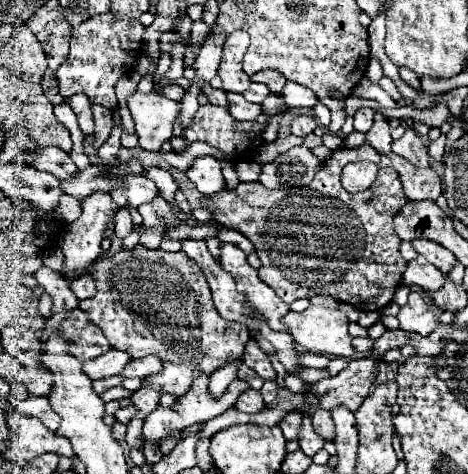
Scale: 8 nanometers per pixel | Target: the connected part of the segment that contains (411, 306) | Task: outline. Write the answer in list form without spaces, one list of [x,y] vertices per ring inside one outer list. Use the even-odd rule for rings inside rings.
[[[410,292],[408,304],[400,308],[396,318],[402,330],[428,336],[438,326],[438,316],[442,312],[444,310],[438,304],[434,304],[434,298],[430,294],[424,296],[422,292]]]

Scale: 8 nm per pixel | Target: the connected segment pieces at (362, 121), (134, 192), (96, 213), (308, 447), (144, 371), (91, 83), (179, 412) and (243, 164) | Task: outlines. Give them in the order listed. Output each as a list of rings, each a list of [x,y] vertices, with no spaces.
[[[358,108],[354,114],[354,130],[368,132],[374,122],[374,110],[372,108]]]
[[[128,174],[128,176],[124,176],[122,182],[126,186],[126,198],[128,198],[130,206],[134,206],[134,208],[138,208],[144,202],[150,202],[158,190],[156,184],[146,176]]]
[[[92,192],[90,196],[86,196],[82,200],[82,210],[84,210],[82,216],[78,220],[74,220],[72,224],[68,224],[66,232],[60,238],[60,248],[64,252],[64,268],[62,268],[62,272],[76,270],[78,274],[82,274],[86,268],[90,268],[90,264],[102,252],[100,242],[102,242],[104,232],[108,230],[110,222],[114,220],[114,214],[120,210],[120,206],[112,200],[112,196],[108,192]]]
[[[308,416],[302,419],[299,436],[300,449],[310,457],[313,457],[324,446],[325,440],[313,430],[311,419]]]
[[[144,356],[140,360],[130,360],[120,376],[124,378],[148,378],[152,374],[158,374],[162,370],[162,360],[158,356]]]
[[[110,12],[92,16],[90,20],[74,26],[70,56],[56,72],[60,94],[68,98],[72,94],[84,92],[90,96],[92,104],[100,104],[114,112],[118,108],[114,84],[134,66],[134,60],[138,60],[138,52],[142,50],[142,32],[144,26],[140,20],[122,20]]]
[[[200,372],[198,378],[194,378],[194,382],[192,382],[192,386],[188,388],[188,392],[182,394],[182,396],[178,396],[178,398],[174,400],[174,406],[170,406],[170,408],[158,406],[158,408],[146,418],[146,422],[144,422],[144,436],[146,436],[148,440],[154,440],[154,442],[160,444],[162,438],[164,438],[170,430],[184,430],[184,428],[188,428],[188,426],[192,426],[192,424],[196,424],[196,422],[206,422],[206,420],[210,420],[210,418],[220,416],[226,408],[230,408],[230,406],[236,402],[238,394],[244,392],[244,388],[248,388],[248,382],[244,382],[244,380],[234,380],[234,382],[226,388],[226,392],[224,392],[220,398],[214,398],[214,396],[210,394],[210,390],[208,390],[208,384],[210,384],[210,374]]]
[[[238,160],[234,164],[234,170],[240,182],[256,182],[261,172],[261,165],[254,161]]]

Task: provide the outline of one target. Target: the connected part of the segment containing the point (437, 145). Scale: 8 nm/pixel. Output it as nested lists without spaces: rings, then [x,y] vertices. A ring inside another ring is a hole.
[[[442,134],[438,140],[434,140],[430,146],[428,146],[428,152],[434,160],[442,160],[442,154],[444,154],[444,148],[446,148],[446,136]]]

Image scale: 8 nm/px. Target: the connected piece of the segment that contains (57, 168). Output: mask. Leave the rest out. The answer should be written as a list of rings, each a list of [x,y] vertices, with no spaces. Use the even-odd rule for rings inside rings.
[[[38,148],[38,152],[30,152],[30,156],[24,160],[34,164],[38,170],[46,170],[58,176],[60,180],[70,180],[78,174],[78,168],[72,162],[70,154],[60,148]]]

